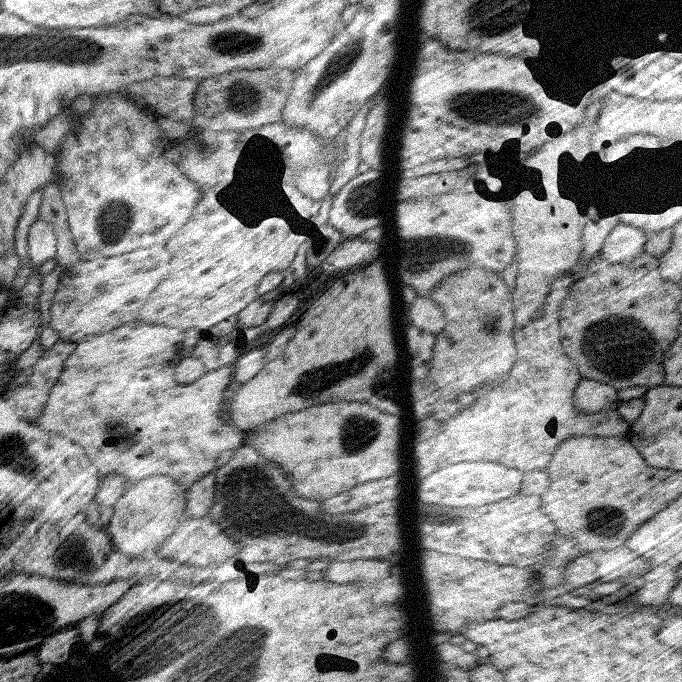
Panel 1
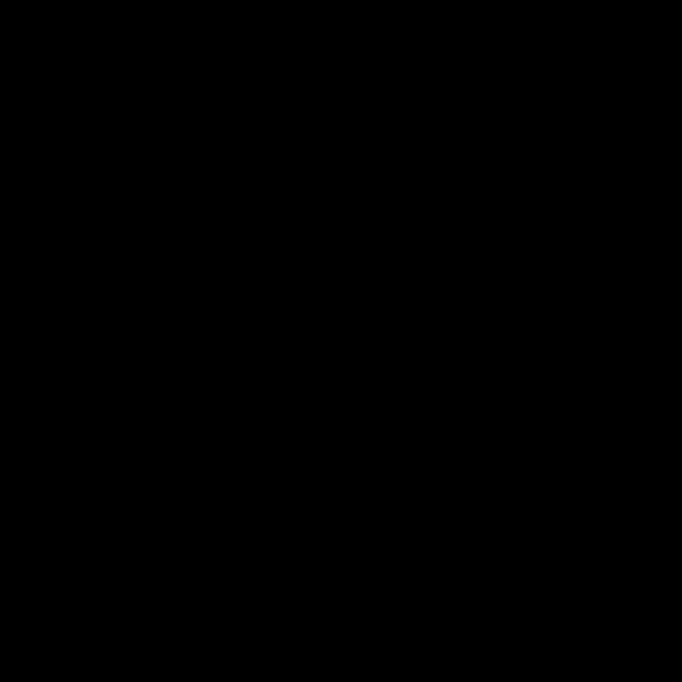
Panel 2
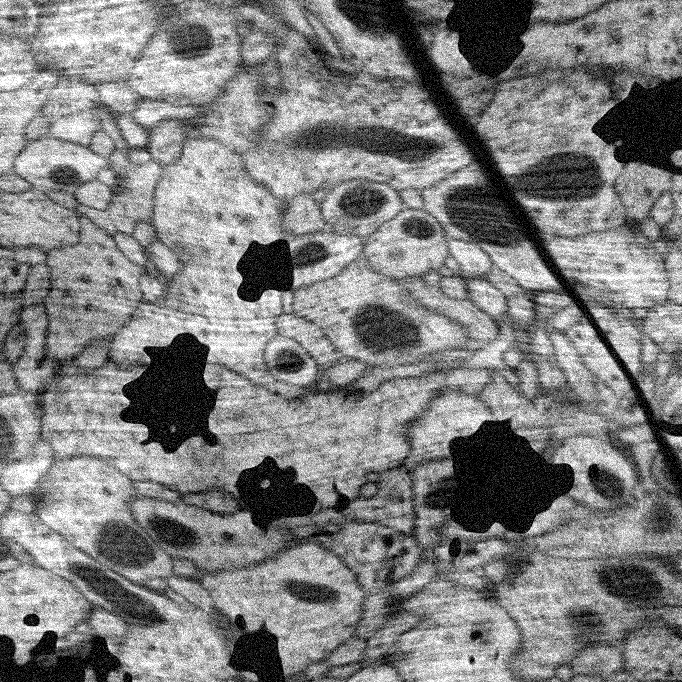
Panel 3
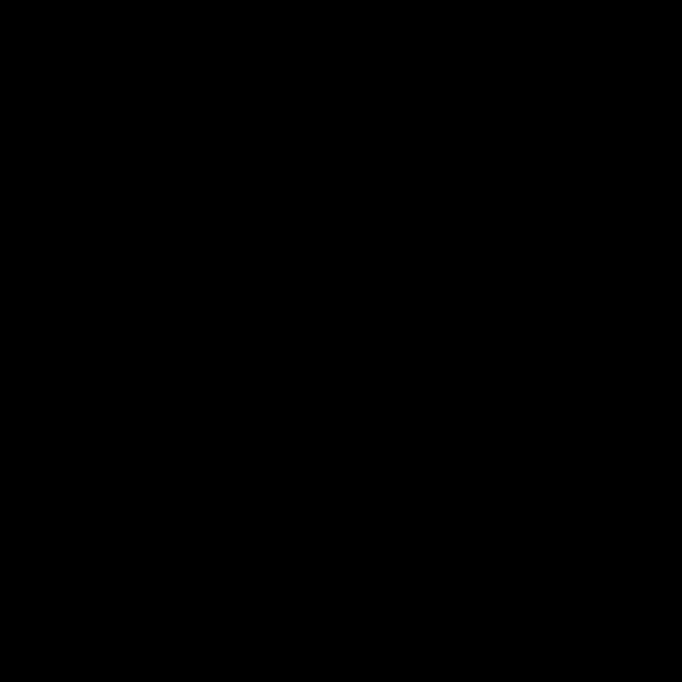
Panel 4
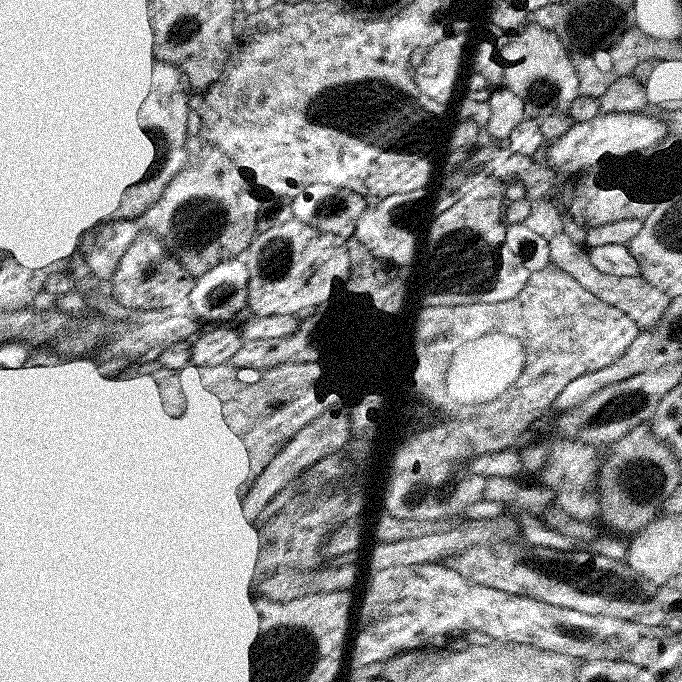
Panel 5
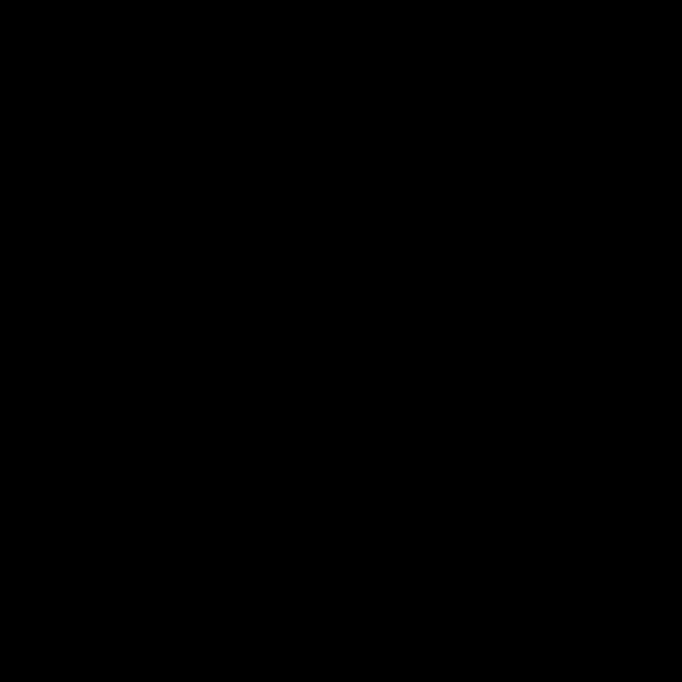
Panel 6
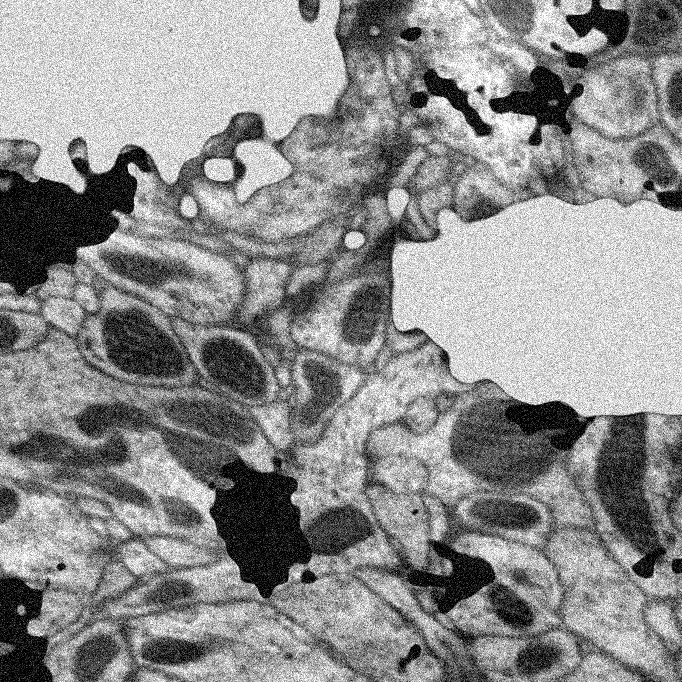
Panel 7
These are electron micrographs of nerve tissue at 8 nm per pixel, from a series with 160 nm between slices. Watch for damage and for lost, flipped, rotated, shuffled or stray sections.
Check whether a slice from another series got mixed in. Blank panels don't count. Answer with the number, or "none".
none

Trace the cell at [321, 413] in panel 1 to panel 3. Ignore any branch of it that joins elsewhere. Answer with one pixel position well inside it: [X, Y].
[452, 423]

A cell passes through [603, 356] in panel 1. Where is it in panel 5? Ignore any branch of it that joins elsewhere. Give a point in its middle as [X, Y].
[635, 296]

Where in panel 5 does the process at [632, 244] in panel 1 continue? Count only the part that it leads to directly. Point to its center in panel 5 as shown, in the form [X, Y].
[526, 139]

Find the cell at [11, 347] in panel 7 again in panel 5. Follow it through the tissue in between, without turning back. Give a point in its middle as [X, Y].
[613, 259]

